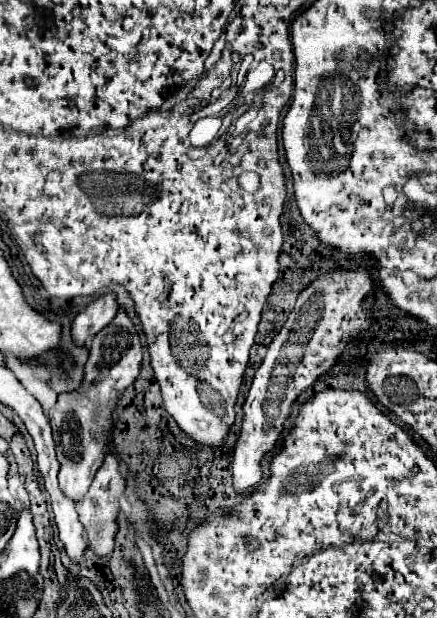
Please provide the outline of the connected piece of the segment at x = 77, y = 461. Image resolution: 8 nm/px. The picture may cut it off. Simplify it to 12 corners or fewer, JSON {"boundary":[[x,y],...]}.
{"boundary":[[121,307],[91,341],[85,381],[49,409],[65,497],[109,453],[117,395],[143,361]]}

